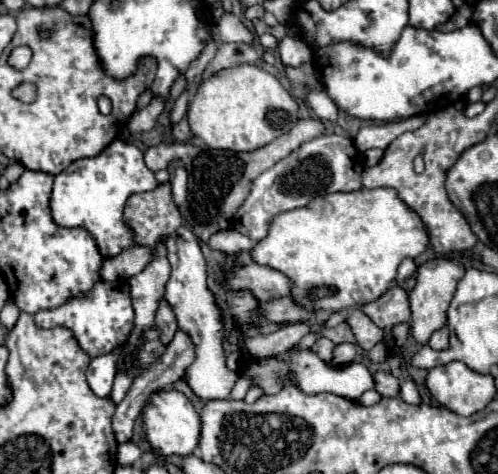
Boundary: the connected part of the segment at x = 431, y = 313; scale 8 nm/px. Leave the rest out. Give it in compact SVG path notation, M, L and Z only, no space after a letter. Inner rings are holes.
M448 257L430 259L418 267L416 287L410 291L410 307L412 307L410 327L418 343L426 343L436 329L446 325L446 311L448 311L448 305L456 293L456 285L462 279L462 275L464 275L464 267L460 263L454 263Z

